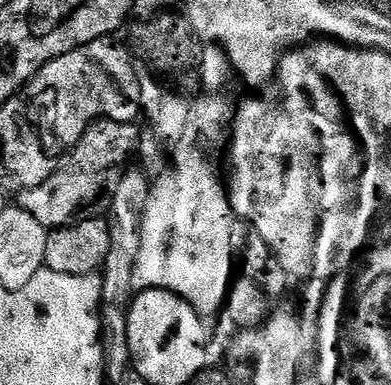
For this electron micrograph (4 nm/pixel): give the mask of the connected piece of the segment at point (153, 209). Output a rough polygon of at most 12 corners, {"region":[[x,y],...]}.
{"region":[[190,104],[152,178],[134,290],[222,312],[231,210],[201,146],[230,111]]}

